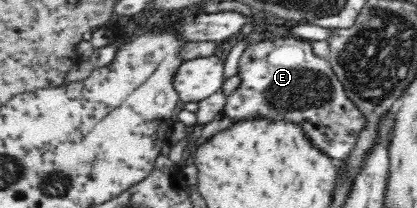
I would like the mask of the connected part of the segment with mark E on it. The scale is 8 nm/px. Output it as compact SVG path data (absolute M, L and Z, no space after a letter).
M292 36L280 37L274 41L263 40L250 43L239 59L241 84L226 96L223 113L231 121L240 121L252 117L283 119L302 126L309 140L335 162L348 160L348 155L358 141L360 132L366 125L366 118L360 108L348 97L343 83L336 77L326 58L320 58L312 52L311 43Z

